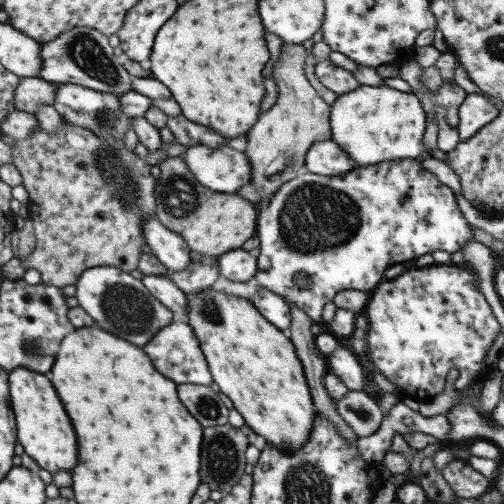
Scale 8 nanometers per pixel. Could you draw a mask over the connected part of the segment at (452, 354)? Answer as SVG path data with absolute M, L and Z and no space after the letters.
M451 263L411 268L396 280L381 282L370 293L364 311L369 320L365 342L372 364L419 403L443 392L450 370L459 372L453 384L457 391L472 382L486 381L494 369L486 367L484 358L501 325L478 289L476 275Z

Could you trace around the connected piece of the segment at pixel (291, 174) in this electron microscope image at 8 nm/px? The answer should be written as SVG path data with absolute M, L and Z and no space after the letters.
M283 43L280 57L272 70L278 87L276 104L258 118L258 122L247 133L245 153L252 168L251 185L260 187L262 200L269 198L286 182L297 178L305 171L308 149L320 140L330 139L330 105L318 94L307 79L305 62L307 50L302 45Z

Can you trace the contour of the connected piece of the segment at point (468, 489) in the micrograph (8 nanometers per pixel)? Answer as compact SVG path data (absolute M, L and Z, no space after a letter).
M465 459L449 462L441 473L457 497L475 499L491 491L491 488L488 488L491 480L474 470Z

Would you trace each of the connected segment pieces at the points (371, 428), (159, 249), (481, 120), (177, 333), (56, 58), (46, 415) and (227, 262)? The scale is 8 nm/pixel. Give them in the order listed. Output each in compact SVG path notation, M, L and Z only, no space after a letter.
M348 391L336 401L337 412L352 426L358 438L370 436L378 429L383 419L379 404L362 391Z
M148 217L142 225L146 245L151 253L168 269L183 271L191 262L184 238L164 226L157 218Z
M467 93L464 103L458 108L458 132L460 142L473 138L483 126L493 122L498 114L498 107L482 93Z
M172 321L152 338L152 342L148 342L148 346L144 346L144 352L152 358L152 364L156 366L156 370L160 370L160 374L164 374L166 378L172 378L176 384L186 384L186 382L204 384L204 386L212 384L206 358L200 350L196 336L192 334L192 327L187 322Z
M77 26L63 32L50 42L41 43L43 67L38 77L51 83L67 82L92 88L92 90L122 95L132 91L133 77L124 68L123 59L114 55L108 36L88 26Z
M22 367L9 371L8 380L11 407L16 419L17 442L44 470L51 473L59 470L72 472L78 464L76 434L50 380L44 374L36 374Z
M238 248L219 256L222 276L232 282L246 282L257 273L257 253Z

